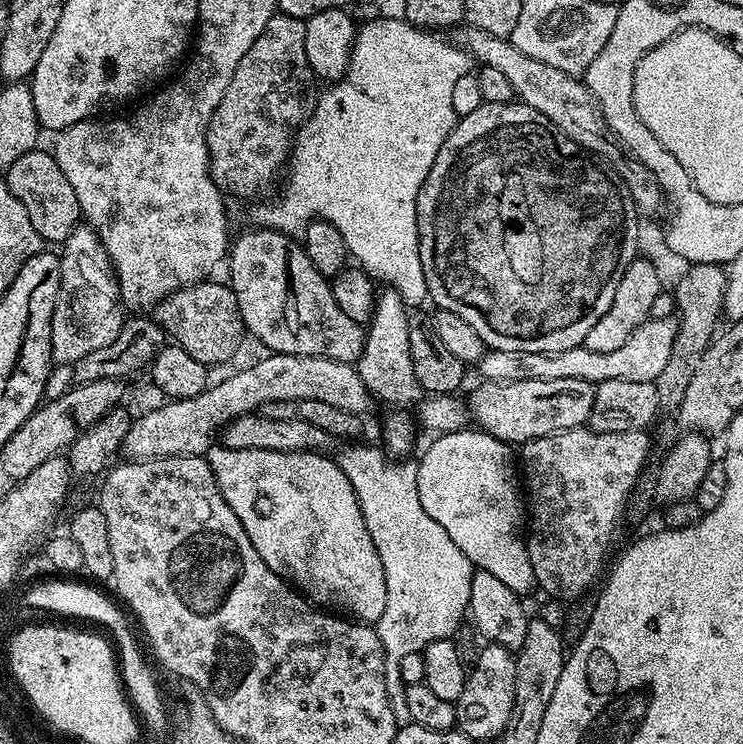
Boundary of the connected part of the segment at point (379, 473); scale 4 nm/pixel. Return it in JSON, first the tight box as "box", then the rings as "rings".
{"box":[338,447,472,725],"rings":[[[379,447],[356,448],[353,452],[344,452],[338,456],[340,469],[350,478],[350,486],[354,486],[354,494],[358,498],[358,506],[362,510],[364,531],[367,539],[376,547],[376,556],[380,559],[382,582],[386,586],[386,610],[382,610],[382,618],[375,621],[376,633],[384,647],[385,661],[392,662],[385,667],[386,690],[390,698],[390,710],[394,710],[397,725],[411,724],[410,709],[406,706],[405,685],[398,674],[395,661],[402,658],[402,654],[423,652],[430,642],[445,639],[446,634],[460,624],[460,619],[469,611],[472,563],[458,546],[454,546],[450,534],[426,510],[420,501],[418,490],[418,464],[412,458],[389,458]]]}

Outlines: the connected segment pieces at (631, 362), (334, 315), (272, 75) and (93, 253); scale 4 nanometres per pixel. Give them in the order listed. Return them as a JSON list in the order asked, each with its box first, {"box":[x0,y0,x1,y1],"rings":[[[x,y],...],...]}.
[{"box":[478,315,677,385],"rings":[[[675,315],[663,318],[661,321],[648,319],[638,326],[634,334],[622,350],[610,350],[610,354],[594,354],[594,350],[586,350],[583,346],[562,350],[561,352],[497,352],[485,351],[480,359],[478,371],[484,380],[549,380],[550,378],[578,378],[589,380],[598,385],[606,379],[625,379],[629,382],[655,382],[670,359],[674,347],[677,317]]]},{"box":[226,227,365,365],"rings":[[[257,227],[255,231],[244,232],[237,240],[235,237],[226,260],[226,268],[228,264],[232,271],[230,287],[237,296],[247,335],[261,340],[272,354],[281,352],[295,356],[317,356],[355,365],[364,353],[365,329],[354,322],[354,318],[348,317],[339,308],[338,302],[334,302],[331,283],[314,268],[314,262],[307,256],[301,241],[272,228]]]},{"box":[208,14,318,196],"rings":[[[277,14],[266,22],[266,30],[258,34],[254,46],[246,50],[234,78],[214,110],[208,127],[208,169],[213,182],[219,186],[221,193],[232,196],[252,196],[272,175],[276,167],[283,165],[290,155],[294,130],[299,128],[312,115],[314,97],[318,88],[312,85],[314,65],[306,54],[306,26],[304,21]]]},{"box":[52,226,126,366],"rings":[[[87,226],[73,228],[59,249],[60,289],[52,315],[52,359],[57,365],[74,366],[86,354],[108,346],[118,338],[126,319],[120,299],[120,284],[110,258],[98,238]]]}]

